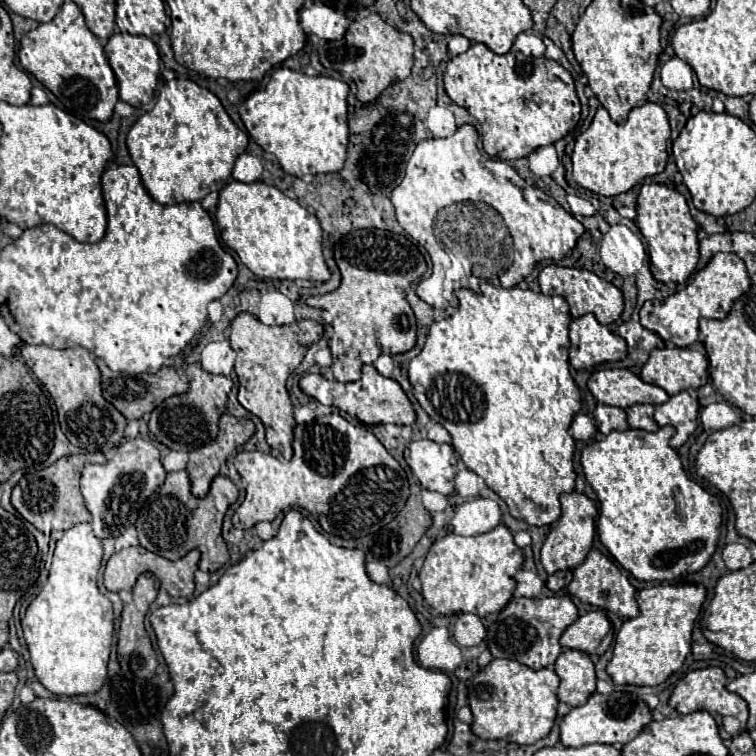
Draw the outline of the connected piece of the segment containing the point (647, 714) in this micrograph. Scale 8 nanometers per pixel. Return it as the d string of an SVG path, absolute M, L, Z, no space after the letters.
M594 692L584 706L572 708L570 714L562 718L560 724L560 740L564 746L586 746L586 744L626 744L634 740L644 726L652 722L652 712L642 698L636 694L622 694L614 692L610 696Z

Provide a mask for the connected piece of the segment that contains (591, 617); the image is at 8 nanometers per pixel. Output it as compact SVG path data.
M592 610L580 616L574 624L566 628L566 632L560 638L560 644L564 648L580 650L590 656L596 654L600 642L608 636L610 632L610 620L604 610Z

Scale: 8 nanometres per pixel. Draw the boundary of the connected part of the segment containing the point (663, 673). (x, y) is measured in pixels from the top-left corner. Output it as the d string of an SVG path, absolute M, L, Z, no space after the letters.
M658 584L636 594L640 614L626 620L616 636L614 654L606 668L616 684L658 686L682 668L690 646L692 628L706 600L706 588L694 584Z

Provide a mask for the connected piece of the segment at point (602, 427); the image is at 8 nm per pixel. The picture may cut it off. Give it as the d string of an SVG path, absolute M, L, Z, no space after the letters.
M598 404L596 406L594 420L596 420L596 426L602 434L610 434L612 430L626 430L628 428L626 412L622 408L608 406L608 404Z

